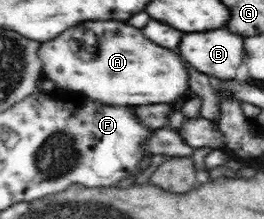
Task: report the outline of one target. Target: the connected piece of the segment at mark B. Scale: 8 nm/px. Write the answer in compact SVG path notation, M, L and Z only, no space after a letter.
M226 28L186 32L180 50L196 70L206 72L214 81L233 80L245 52L244 40Z

